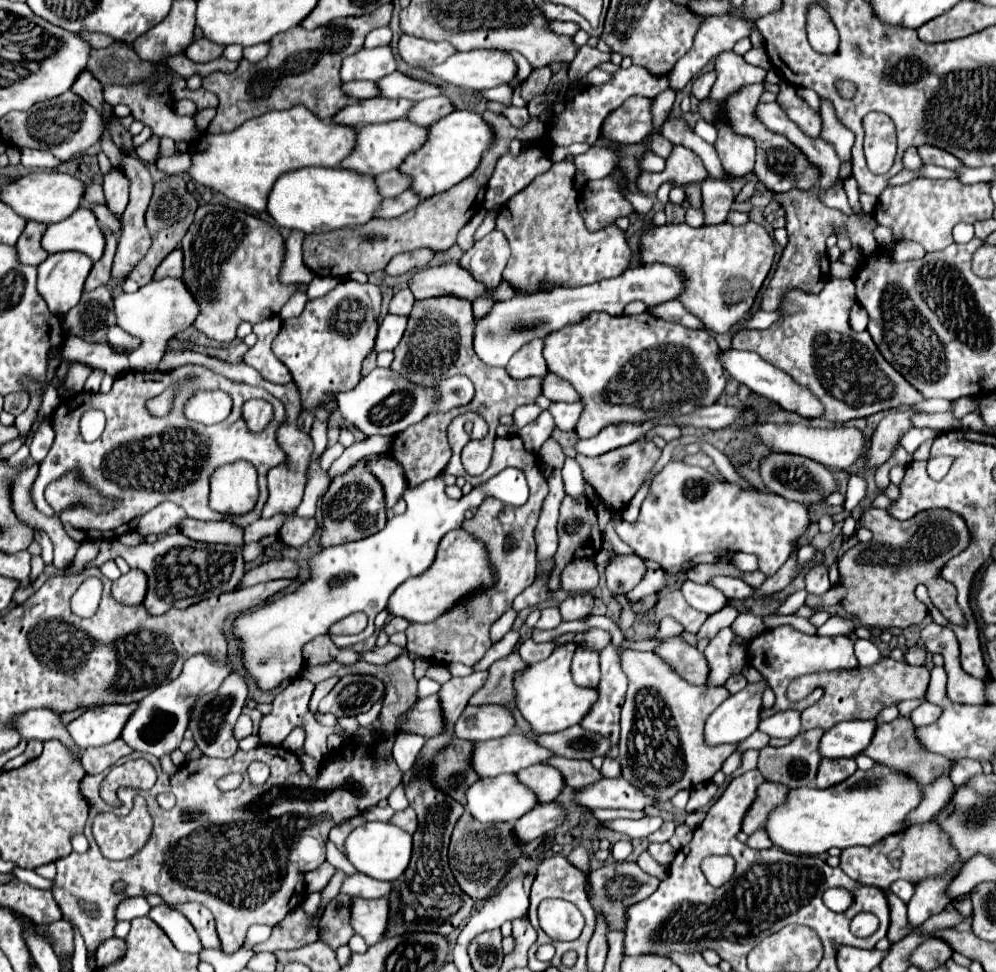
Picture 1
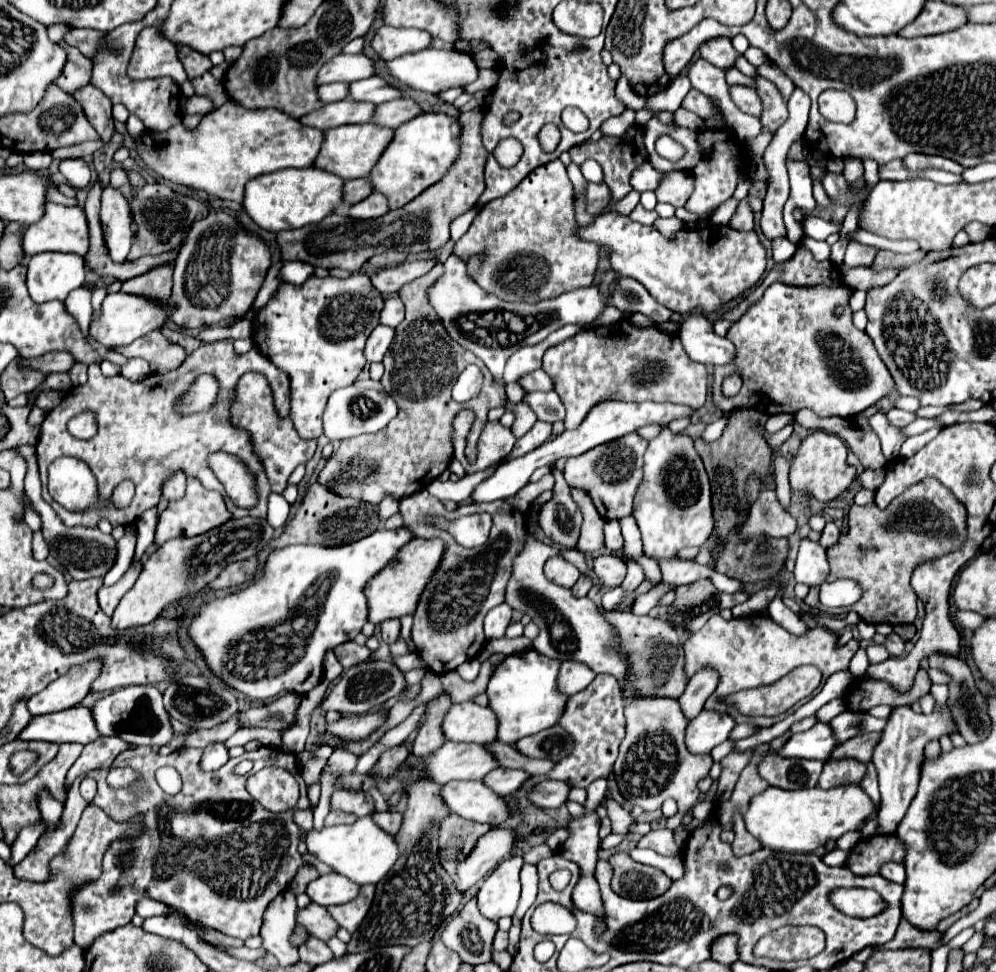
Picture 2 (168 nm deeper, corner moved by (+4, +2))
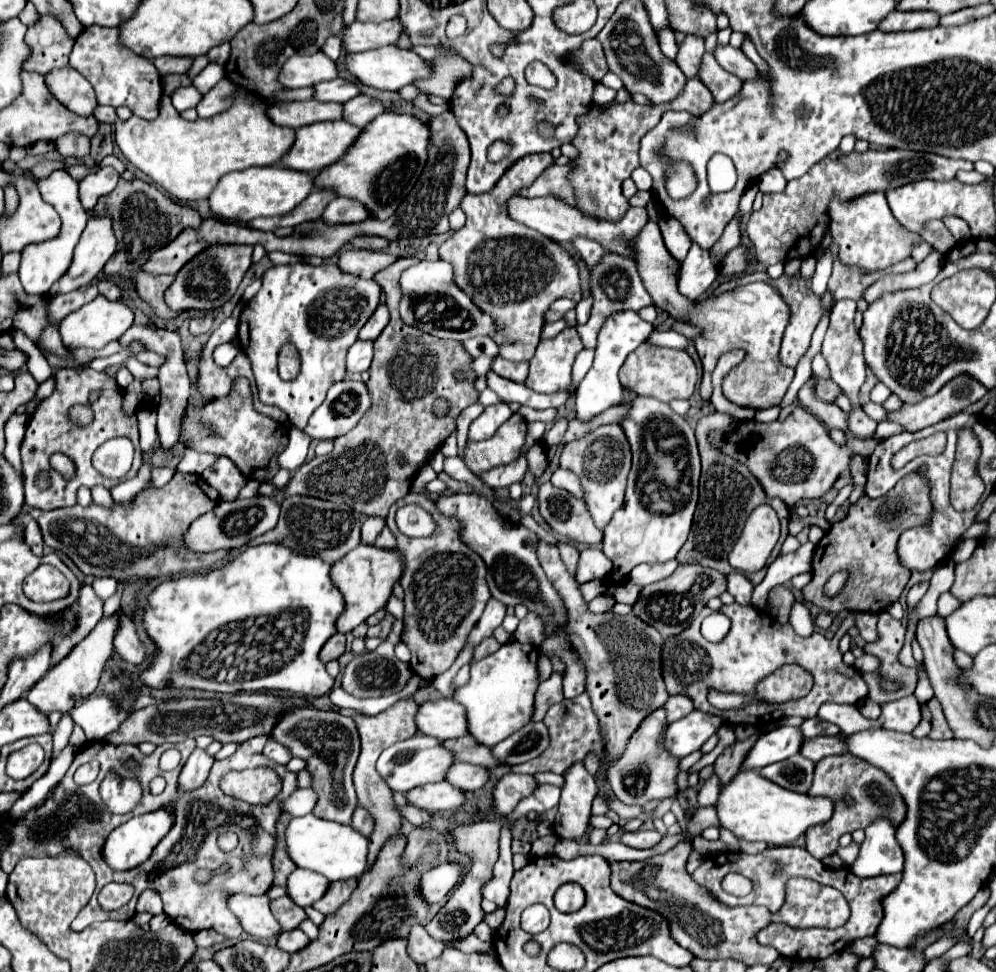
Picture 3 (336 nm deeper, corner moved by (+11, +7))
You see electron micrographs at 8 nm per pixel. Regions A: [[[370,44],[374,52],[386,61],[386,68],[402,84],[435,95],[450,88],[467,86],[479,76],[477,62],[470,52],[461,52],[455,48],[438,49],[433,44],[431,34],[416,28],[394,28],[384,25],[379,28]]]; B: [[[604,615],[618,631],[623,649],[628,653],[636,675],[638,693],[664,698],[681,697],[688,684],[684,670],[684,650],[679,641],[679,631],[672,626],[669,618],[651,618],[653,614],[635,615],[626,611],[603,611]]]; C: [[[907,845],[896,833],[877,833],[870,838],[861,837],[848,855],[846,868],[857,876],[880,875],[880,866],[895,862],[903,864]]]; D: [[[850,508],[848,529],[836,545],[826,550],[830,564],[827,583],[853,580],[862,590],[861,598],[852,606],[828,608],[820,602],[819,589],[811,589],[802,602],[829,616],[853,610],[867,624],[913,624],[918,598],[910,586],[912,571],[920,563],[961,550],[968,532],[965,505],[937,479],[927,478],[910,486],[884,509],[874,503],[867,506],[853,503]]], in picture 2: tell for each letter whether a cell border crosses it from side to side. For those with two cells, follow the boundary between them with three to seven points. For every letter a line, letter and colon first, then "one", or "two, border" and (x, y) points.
A: two, border (431, 47), (412, 53), (400, 54), (386, 61)
B: one
C: one
D: one

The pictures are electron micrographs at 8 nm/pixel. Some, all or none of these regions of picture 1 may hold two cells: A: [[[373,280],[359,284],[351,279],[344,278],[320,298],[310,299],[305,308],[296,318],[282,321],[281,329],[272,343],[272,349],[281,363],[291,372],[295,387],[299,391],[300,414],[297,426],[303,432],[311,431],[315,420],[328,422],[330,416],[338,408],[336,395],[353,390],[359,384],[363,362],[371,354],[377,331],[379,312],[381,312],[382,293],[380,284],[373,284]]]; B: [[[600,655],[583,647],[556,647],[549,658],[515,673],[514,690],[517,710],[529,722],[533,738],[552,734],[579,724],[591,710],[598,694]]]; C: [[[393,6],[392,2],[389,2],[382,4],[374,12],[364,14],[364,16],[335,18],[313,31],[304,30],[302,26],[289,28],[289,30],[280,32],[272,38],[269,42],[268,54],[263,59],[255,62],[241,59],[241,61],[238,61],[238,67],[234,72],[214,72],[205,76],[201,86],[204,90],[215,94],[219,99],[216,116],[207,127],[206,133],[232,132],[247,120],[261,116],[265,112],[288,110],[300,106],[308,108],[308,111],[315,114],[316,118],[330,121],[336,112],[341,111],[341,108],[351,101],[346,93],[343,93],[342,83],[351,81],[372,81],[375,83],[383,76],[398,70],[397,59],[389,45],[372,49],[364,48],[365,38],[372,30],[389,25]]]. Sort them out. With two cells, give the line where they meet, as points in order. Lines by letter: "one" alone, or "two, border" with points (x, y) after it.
A: one
B: two, border (576, 647), (569, 666), (572, 679), (583, 687), (595, 688)
C: two, border (363, 48), (349, 54), (341, 62), (339, 68), (341, 83)

